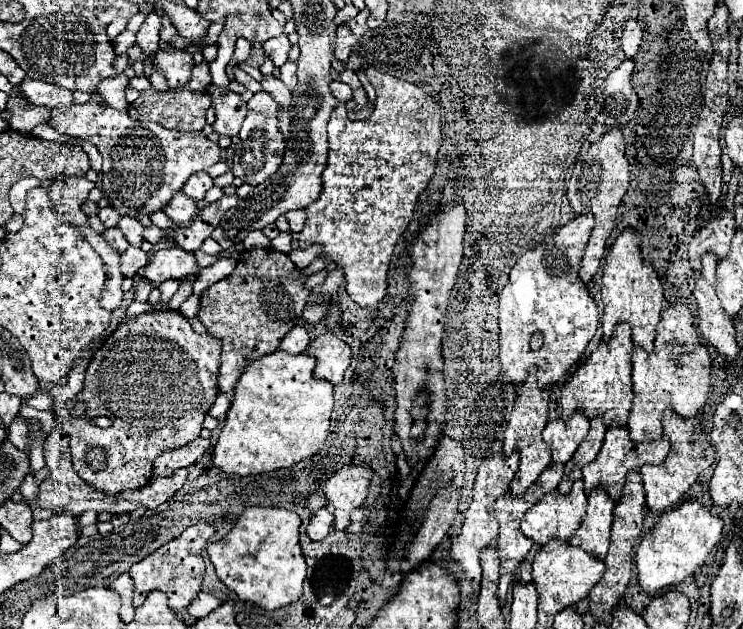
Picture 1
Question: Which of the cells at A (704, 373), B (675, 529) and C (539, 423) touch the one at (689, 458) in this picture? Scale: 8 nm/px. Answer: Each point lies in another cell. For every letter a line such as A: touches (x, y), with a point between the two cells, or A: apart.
A: touches (692, 417)
B: touches (672, 509)
C: apart

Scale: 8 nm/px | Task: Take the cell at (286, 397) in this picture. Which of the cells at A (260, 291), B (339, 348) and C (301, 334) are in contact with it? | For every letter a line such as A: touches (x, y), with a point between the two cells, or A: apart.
A: touches (252, 359)
B: touches (314, 367)
C: touches (290, 352)

